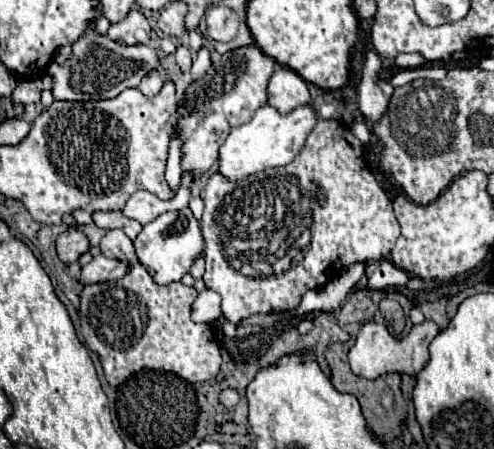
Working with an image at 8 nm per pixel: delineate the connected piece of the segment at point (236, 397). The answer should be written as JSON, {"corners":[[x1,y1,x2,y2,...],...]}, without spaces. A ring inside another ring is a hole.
{"corners":[[227,388,221,392,220,400,226,408,231,409,238,404,240,400,240,394,236,389]]}

